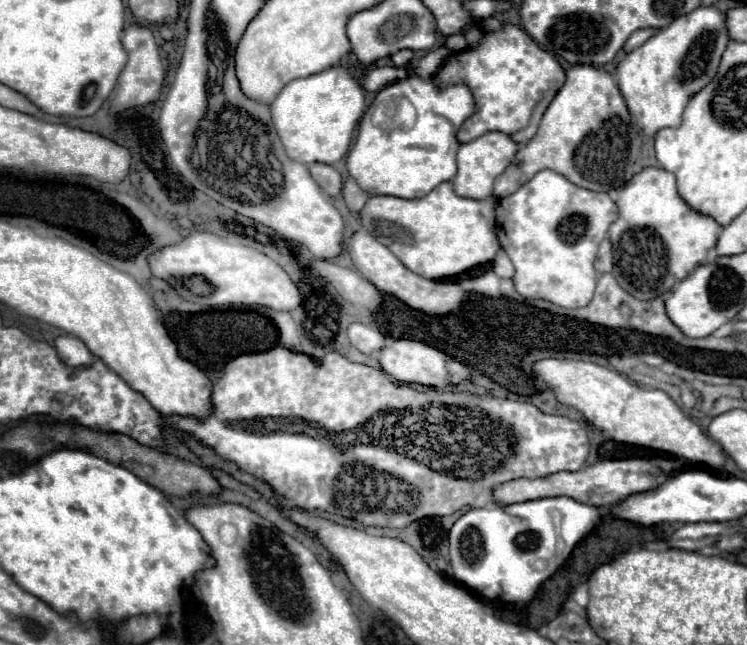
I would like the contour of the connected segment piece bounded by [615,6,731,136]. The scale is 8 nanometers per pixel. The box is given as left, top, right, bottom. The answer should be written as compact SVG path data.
M699 6L675 18L667 28L659 30L659 34L651 36L643 46L635 48L619 62L615 74L617 84L643 134L655 136L659 128L679 126L691 96L715 78L721 54L731 40L725 20L727 16L719 8Z

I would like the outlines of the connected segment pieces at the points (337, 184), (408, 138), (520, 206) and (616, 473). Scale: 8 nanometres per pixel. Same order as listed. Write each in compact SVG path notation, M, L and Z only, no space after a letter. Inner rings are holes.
M315 162L309 166L311 170L311 176L315 178L315 182L321 186L321 190L327 194L327 196L337 196L341 192L341 186L343 186L343 178L341 174L329 166L329 164L321 164L321 162Z
M409 75L380 90L366 111L355 144L347 156L347 172L369 194L421 198L457 174L455 154L459 126L477 112L467 84L437 86L431 78ZM403 107L411 107L412 126L404 126Z
M541 170L535 174L517 192L501 198L497 204L497 236L515 266L515 290L525 298L549 300L563 308L581 308L583 304L589 304L599 278L599 272L593 266L597 246L603 238L607 238L607 230L615 220L617 206L607 192L579 188L553 170Z
M627 458L627 460L605 460L587 466L585 470L577 472L557 472L551 476L535 478L535 480L511 480L507 484L501 484L495 488L495 500L501 506L525 502L525 500L537 500L537 498L551 498L551 496L569 496L577 502L595 506L595 508L615 508L621 500L625 500L631 494L649 492L659 486L663 480L661 468L653 466L647 458Z

